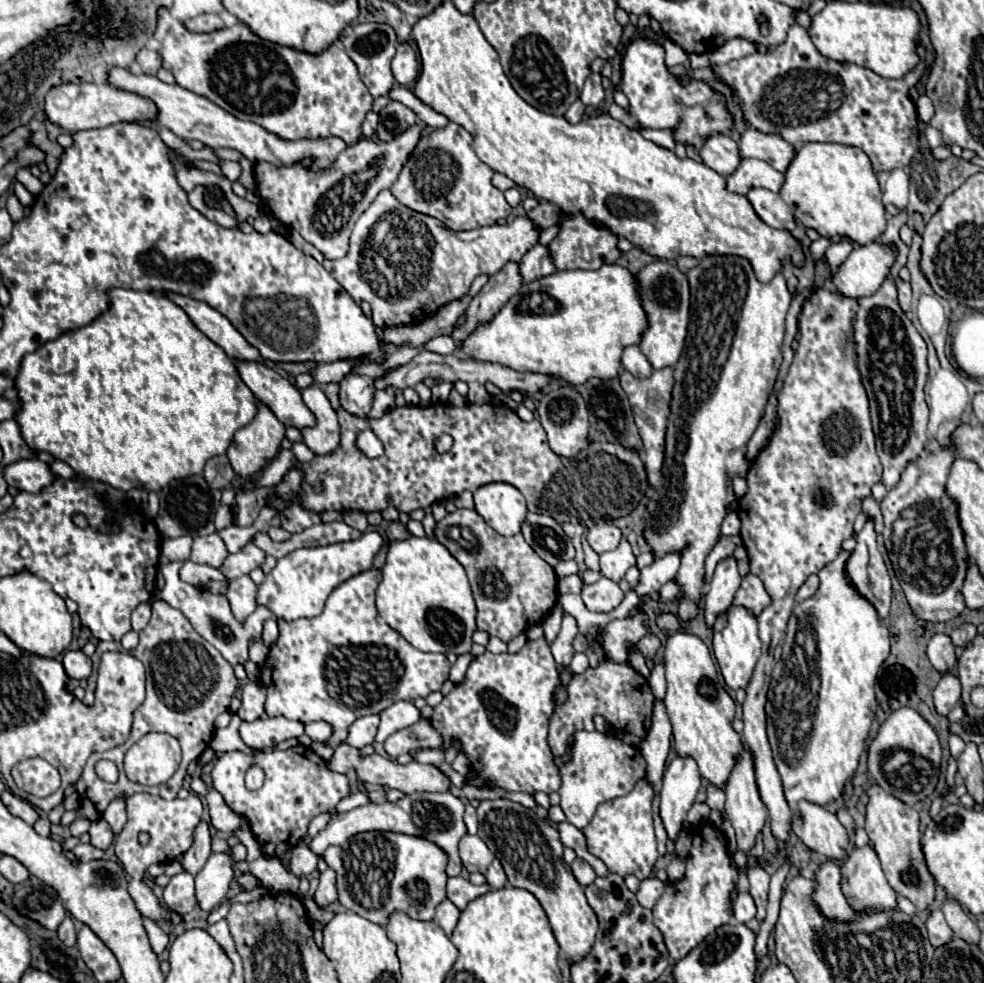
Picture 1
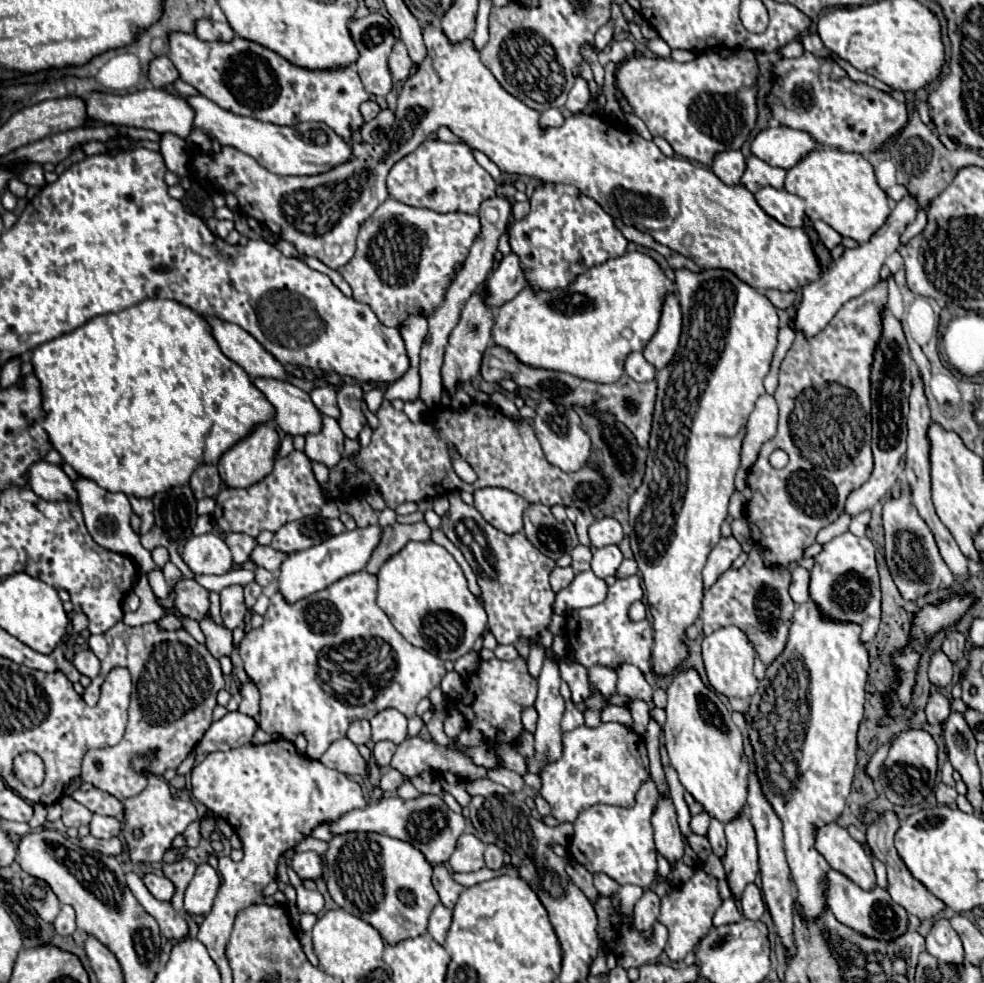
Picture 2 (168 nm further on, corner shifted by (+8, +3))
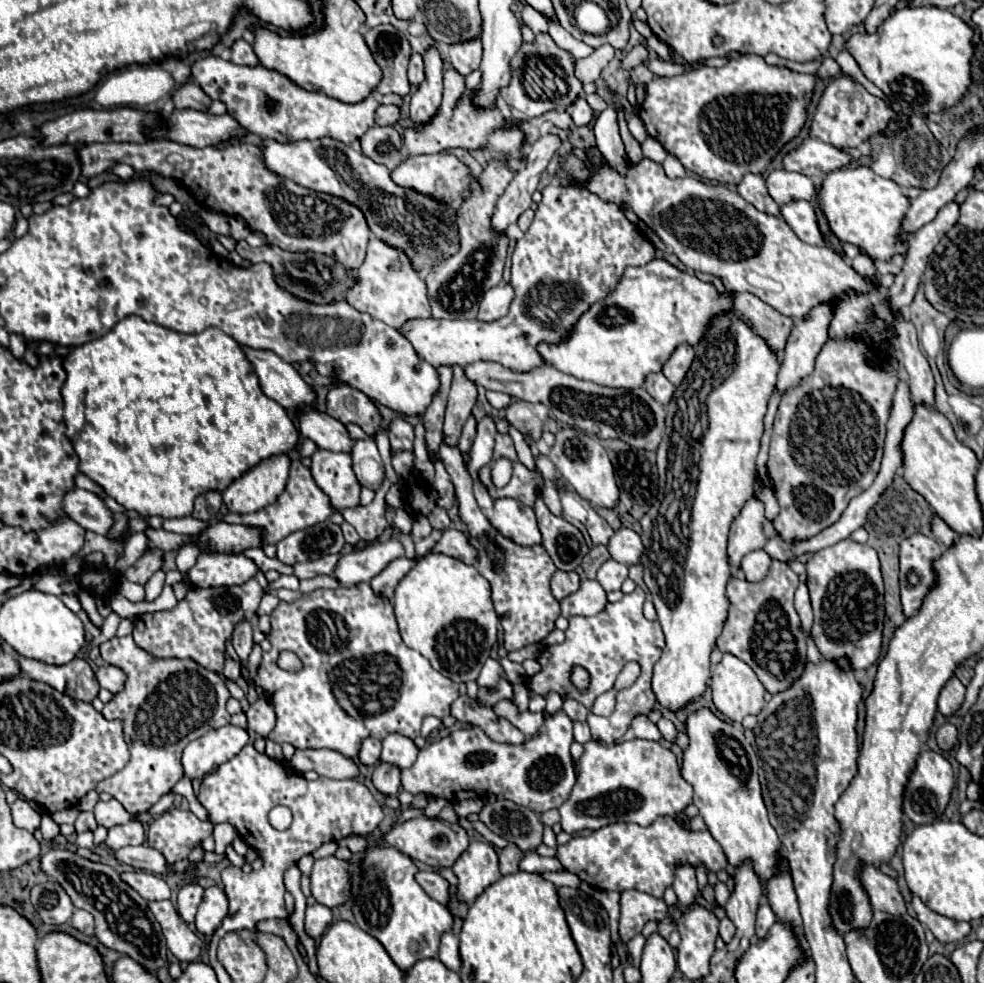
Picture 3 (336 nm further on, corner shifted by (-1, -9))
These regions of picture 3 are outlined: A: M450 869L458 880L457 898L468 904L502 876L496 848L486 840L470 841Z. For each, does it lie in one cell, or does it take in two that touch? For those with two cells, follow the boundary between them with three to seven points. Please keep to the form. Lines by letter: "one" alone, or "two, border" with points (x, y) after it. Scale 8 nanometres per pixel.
A: one

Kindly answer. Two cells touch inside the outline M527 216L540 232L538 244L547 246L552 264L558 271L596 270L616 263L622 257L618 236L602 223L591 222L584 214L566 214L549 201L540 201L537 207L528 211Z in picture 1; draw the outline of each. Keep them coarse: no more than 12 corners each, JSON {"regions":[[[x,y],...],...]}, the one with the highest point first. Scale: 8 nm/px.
{"regions":[[[540,201],[528,211],[540,232],[538,244],[548,246],[557,234],[557,207]],[[558,212],[548,243],[558,271],[622,257],[618,236],[584,214]]]}

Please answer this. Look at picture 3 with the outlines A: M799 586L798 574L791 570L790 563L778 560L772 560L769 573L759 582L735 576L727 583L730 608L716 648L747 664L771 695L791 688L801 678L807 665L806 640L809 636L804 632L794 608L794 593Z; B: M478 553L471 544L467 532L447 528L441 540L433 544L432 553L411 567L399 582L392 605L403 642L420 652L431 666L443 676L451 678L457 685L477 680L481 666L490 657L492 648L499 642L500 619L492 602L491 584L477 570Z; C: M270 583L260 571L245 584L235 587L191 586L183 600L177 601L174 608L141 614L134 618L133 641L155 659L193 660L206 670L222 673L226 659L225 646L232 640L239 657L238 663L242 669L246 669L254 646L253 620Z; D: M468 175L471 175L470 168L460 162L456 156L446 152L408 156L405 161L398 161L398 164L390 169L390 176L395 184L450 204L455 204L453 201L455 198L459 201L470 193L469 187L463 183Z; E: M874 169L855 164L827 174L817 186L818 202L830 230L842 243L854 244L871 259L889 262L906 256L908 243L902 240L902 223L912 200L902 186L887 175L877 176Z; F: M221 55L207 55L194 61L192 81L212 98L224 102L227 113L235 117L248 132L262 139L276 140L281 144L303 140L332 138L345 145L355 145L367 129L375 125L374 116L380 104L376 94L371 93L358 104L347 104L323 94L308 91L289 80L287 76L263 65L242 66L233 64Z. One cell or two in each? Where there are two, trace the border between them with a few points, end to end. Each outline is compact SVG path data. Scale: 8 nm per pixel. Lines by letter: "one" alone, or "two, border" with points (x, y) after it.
A: one
B: two, border (432, 552), (440, 551), (461, 559), (465, 563), (475, 565)
C: two, border (252, 622), (242, 619), (234, 627), (231, 634), (232, 639)
D: one
E: one
F: one

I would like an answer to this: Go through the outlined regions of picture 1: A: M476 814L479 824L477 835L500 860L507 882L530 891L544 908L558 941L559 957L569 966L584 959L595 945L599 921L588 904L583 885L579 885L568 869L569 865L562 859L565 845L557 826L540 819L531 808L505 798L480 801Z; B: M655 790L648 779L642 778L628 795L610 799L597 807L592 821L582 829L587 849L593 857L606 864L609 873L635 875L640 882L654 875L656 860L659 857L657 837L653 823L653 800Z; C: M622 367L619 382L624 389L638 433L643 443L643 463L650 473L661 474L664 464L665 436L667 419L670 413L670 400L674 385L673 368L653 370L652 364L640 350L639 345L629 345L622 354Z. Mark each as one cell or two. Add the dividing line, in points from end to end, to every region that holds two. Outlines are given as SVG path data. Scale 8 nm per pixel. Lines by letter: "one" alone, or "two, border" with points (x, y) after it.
A: one
B: one
C: two, border (623, 370), (625, 369), (633, 376), (638, 377), (649, 376), (653, 370)

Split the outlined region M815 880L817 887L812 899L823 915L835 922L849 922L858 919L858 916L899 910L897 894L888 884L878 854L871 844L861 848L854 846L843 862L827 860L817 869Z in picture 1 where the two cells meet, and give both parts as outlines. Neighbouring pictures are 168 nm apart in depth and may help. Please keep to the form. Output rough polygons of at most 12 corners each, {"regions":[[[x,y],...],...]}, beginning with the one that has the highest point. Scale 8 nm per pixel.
{"regions":[[[871,844],[841,867],[842,894],[857,915],[899,910]],[[827,860],[812,899],[827,919],[858,919],[841,889],[841,867]]]}

